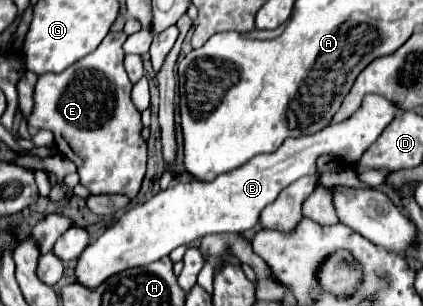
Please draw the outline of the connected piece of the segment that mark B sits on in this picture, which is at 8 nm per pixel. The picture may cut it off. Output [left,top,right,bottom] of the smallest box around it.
[74,95,398,289]

